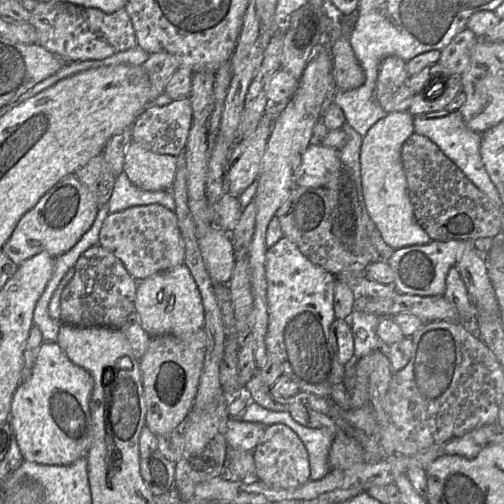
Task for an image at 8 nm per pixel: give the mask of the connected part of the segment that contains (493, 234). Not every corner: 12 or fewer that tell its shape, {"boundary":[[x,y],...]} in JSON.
{"boundary":[[428,138],[401,159],[432,241],[498,239],[501,212]]}

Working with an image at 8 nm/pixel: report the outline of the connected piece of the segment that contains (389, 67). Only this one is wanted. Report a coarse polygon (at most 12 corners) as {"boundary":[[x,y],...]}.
{"boundary":[[406,62],[379,66],[375,97],[384,111],[408,111],[415,93]]}

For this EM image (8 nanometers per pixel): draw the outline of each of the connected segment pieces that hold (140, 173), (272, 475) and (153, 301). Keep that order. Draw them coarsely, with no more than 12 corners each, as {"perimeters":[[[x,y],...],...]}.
{"perimeters":[[[131,141],[123,172],[140,189],[169,191],[179,157]],[[284,424],[252,451],[254,479],[273,489],[310,480],[307,450]],[[184,265],[138,281],[134,311],[150,336],[203,329]]]}

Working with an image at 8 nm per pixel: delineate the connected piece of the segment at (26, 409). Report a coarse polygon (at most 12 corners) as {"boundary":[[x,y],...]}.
{"boundary":[[41,345],[14,392],[23,460],[69,465],[92,444],[91,375]]}

